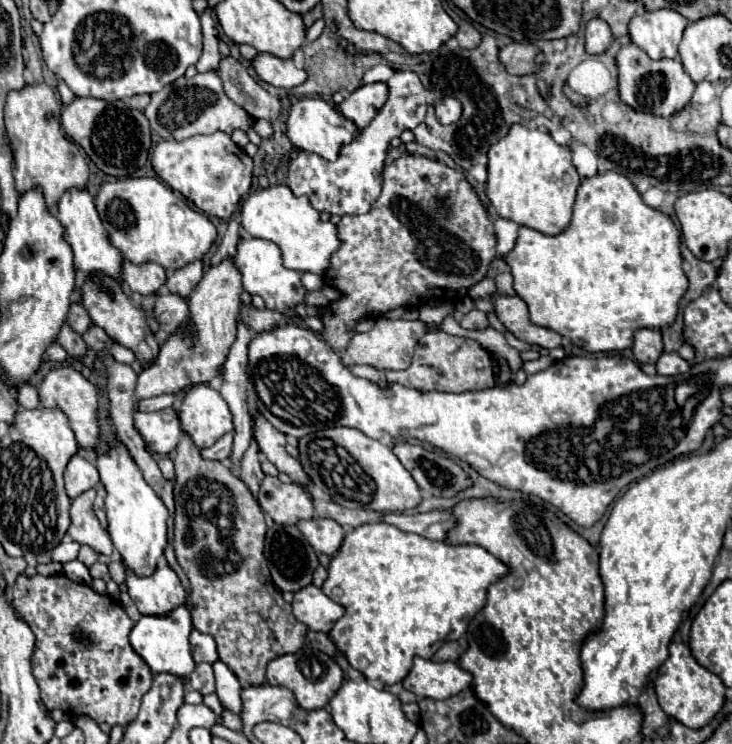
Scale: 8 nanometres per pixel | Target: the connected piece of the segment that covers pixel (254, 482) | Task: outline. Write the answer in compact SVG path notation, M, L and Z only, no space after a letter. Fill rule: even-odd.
M252 439L248 451L244 453L244 459L242 459L242 467L240 467L240 479L250 487L250 491L256 495L258 493L258 483L262 481L264 473L260 469L260 449L258 449L258 443L256 439Z

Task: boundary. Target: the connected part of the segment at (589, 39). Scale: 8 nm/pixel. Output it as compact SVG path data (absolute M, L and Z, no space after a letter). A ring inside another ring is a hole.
M590 19L590 21L586 23L584 35L586 35L586 51L588 51L590 55L600 55L600 53L604 53L604 51L610 47L612 39L614 39L612 33L610 33L608 23L602 21L602 19Z

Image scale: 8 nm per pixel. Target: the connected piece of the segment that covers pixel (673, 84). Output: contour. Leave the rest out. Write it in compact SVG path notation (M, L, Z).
M628 43L620 47L616 55L616 67L618 67L618 93L622 103L632 107L634 111L648 111L652 115L670 117L678 109L692 103L692 95L696 89L696 83L690 79L690 75L684 71L682 63L676 59L650 59L642 49L638 49L634 43Z

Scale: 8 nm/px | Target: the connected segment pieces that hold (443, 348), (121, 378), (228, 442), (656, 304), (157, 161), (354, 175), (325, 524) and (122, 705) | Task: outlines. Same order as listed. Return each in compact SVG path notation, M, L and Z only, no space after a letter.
M428 331L416 345L416 353L412 359L412 365L404 371L378 371L368 365L354 365L350 367L354 375L370 379L378 385L386 383L402 383L406 387L414 387L420 391L452 391L452 393L462 393L462 391L478 391L494 385L494 373L492 373L492 357L490 353L480 347L478 341L474 339L464 339L464 337L454 337L442 331Z
M100 351L100 359L104 361L104 365L106 365L106 369L108 369L108 397L110 397L110 421L112 421L112 425L116 427L116 433L118 433L118 437L120 437L120 441L130 449L130 453L132 453L132 457L134 457L134 461L138 463L138 467L142 469L142 473L144 473L144 479L148 481L148 483L152 483L152 481L158 481L158 483L166 483L166 479L164 479L164 475L162 475L162 471L158 469L158 463L154 461L154 457L152 457L152 453L148 451L148 447L146 447L146 443L144 443L144 439L142 439L142 435L136 431L136 427L134 427L134 421L132 421L132 413L134 413L134 403L136 403L136 399L134 399L134 389L136 389L136 373L132 371L132 367L130 365L122 365L122 363L116 363L106 351Z
M234 431L220 437L212 447L202 449L202 457L204 459L214 459L214 461L224 461L232 451L232 437L234 437Z
M606 171L600 173L592 179L584 179L578 187L578 195L576 195L576 203L574 203L574 215L572 215L572 223L566 231L562 231L560 235L544 235L540 231L534 231L530 227L520 227L518 239L516 239L516 247L506 255L506 263L510 265L510 271L514 275L514 291L518 297L524 299L524 303L530 309L530 321L534 325L540 327L548 327L564 337L568 337L576 347L582 347L586 353L610 353L610 351L624 351L628 347L632 347L632 337L634 331L640 327L646 329L664 329L670 327L676 321L678 315L678 303L684 297L686 289L688 289L688 279L682 271L682 257L680 257L680 235L678 229L674 227L672 219L668 215L662 215L660 211L644 205L642 197L638 195L638 191L634 189L634 185L624 177L618 175L614 171Z
M216 131L208 135L194 135L184 141L162 139L152 151L152 167L168 187L182 193L206 215L230 219L242 197L251 190L254 163L228 133Z
M396 71L388 81L388 101L372 123L362 129L352 143L342 145L336 161L328 161L310 151L298 151L298 157L288 167L288 187L296 197L308 197L316 211L340 217L368 213L382 191L382 169L390 141L404 129L414 129L424 119L426 105L426 89L418 75L412 71Z
M322 517L302 519L296 527L308 539L308 543L312 543L314 551L326 555L334 555L344 537L342 527L334 519L322 519Z
M20 575L14 583L12 603L18 615L30 625L36 635L32 671L46 709L60 709L70 717L88 715L96 723L104 721L110 727L128 727L128 723L136 719L140 699L150 689L154 675L152 671L148 671L148 667L144 667L144 659L140 659L140 655L136 655L136 651L132 651L132 645L128 643L128 633L134 627L134 621L126 615L120 603L108 595L96 593L90 585L70 581L66 575Z

